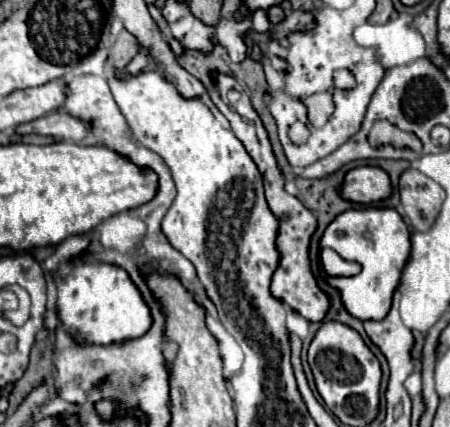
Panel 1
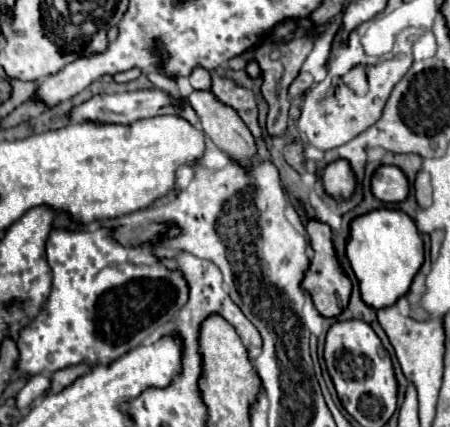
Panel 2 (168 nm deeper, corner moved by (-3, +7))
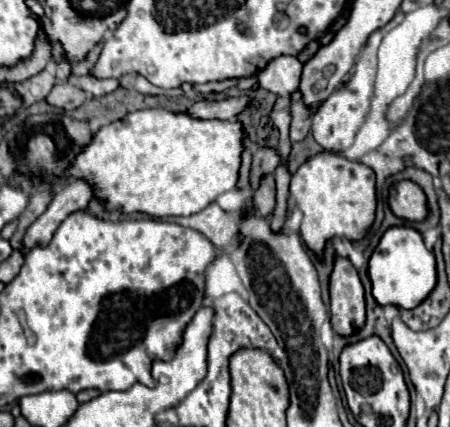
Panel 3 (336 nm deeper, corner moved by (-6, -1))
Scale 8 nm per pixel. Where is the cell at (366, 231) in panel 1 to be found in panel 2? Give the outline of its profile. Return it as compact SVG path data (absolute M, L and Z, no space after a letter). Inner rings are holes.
M379 208L351 220L345 256L357 276L363 302L379 310L393 306L397 298L409 292L411 280L423 264L423 240L415 228L415 222L405 212L395 208Z

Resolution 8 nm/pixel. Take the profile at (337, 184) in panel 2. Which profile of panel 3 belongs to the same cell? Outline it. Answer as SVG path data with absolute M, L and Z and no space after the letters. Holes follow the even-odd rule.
M320 152L312 158L308 158L294 174L292 174L292 182L290 182L290 196L294 198L294 206L302 210L304 218L300 222L300 238L304 240L304 244L308 246L308 250L312 250L320 260L324 258L324 248L326 242L332 238L346 238L350 242L358 242L362 240L370 226L374 224L376 218L376 174L372 172L372 168L364 166L362 162L354 162L348 160L344 156L340 156L338 152Z

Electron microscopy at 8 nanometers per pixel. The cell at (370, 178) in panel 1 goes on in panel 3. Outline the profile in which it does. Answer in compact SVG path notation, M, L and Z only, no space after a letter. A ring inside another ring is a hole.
M402 180L390 188L388 204L390 210L402 220L422 222L428 218L428 202L424 190L410 180Z

